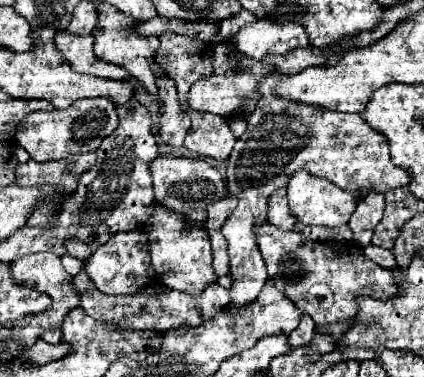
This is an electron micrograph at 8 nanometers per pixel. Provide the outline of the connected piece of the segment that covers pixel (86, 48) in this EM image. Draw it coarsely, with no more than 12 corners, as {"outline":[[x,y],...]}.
{"outline":[[56,32],[74,72],[124,80],[124,68],[98,60],[92,36]]}

